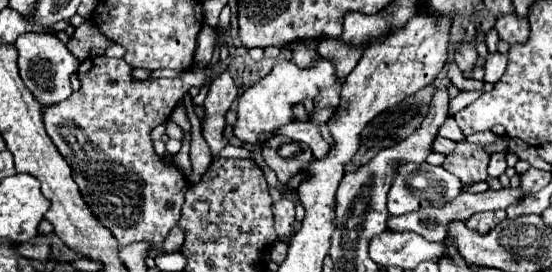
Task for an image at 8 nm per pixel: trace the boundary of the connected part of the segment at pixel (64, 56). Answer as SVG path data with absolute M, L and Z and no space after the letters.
M28 32L22 34L16 40L16 50L18 50L18 68L20 68L20 76L24 80L24 84L28 86L28 90L36 96L36 100L42 106L66 100L72 94L70 88L70 72L76 72L78 68L78 58L66 48L66 44L62 44L56 34L52 32Z

